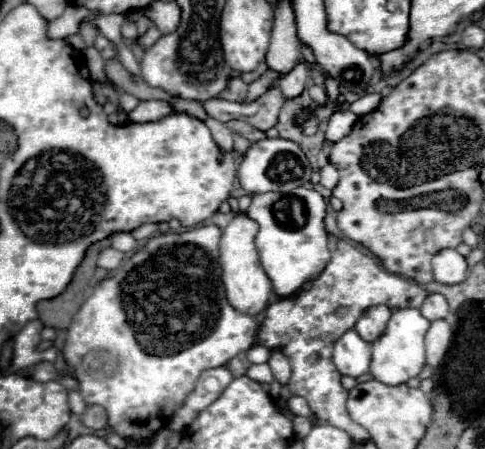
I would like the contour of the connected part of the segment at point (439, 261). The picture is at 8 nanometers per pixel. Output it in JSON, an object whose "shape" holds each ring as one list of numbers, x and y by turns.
{"shape":[[441,250,433,258,433,274,439,284,459,284,467,278,467,262,457,250]]}

